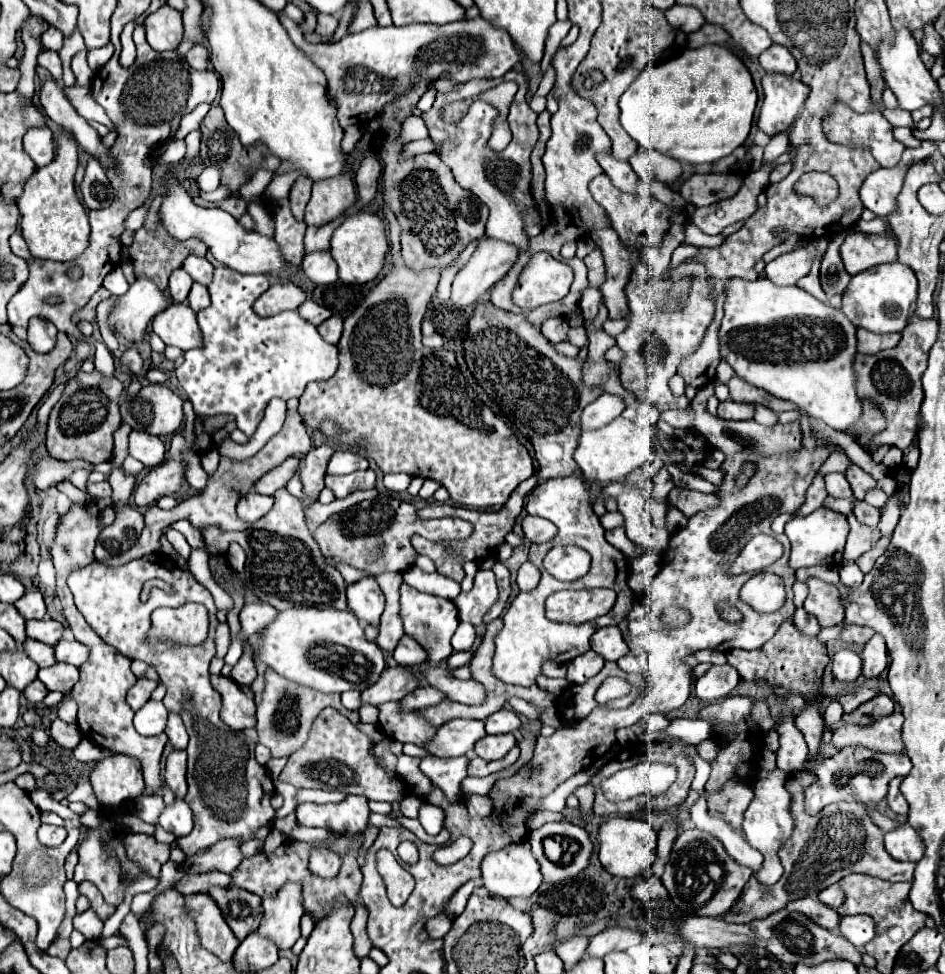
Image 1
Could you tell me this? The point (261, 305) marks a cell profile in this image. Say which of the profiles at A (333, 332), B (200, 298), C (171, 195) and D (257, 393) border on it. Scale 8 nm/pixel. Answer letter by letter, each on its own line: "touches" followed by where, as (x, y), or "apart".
A: apart
B: apart
C: touches (286, 281)
D: touches (271, 315)

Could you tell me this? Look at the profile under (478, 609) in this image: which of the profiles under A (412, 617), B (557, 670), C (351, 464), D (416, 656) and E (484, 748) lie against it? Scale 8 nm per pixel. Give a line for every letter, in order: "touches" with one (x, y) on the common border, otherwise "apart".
A: touches (456, 609)
B: apart
C: apart
D: apart
E: apart

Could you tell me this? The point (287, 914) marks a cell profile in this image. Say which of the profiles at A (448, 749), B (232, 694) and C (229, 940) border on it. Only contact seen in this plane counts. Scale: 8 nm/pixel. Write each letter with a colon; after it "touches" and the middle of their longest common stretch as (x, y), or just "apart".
A: apart
B: apart
C: apart

